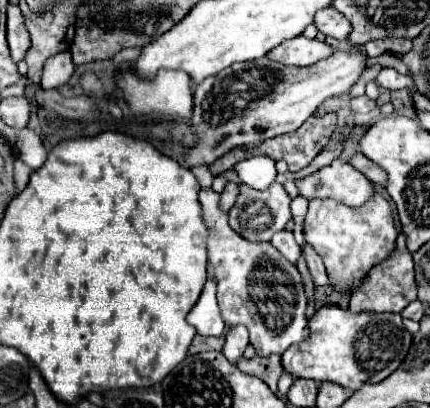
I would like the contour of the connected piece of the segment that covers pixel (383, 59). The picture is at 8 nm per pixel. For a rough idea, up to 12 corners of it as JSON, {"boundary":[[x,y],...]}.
{"boundary":[[388,52],[378,57],[368,57],[370,65],[392,67],[411,76],[407,66]]}

